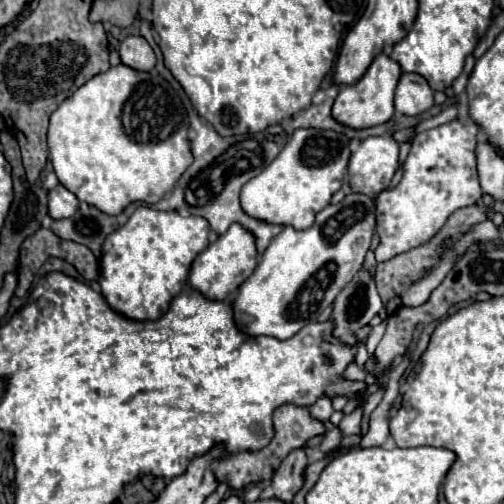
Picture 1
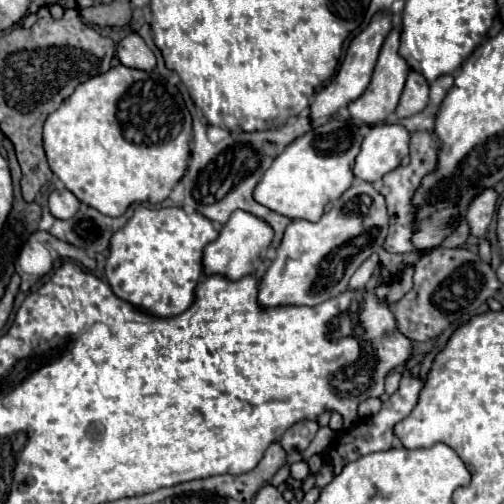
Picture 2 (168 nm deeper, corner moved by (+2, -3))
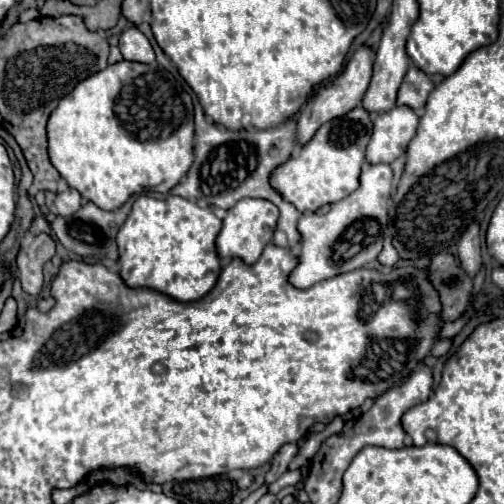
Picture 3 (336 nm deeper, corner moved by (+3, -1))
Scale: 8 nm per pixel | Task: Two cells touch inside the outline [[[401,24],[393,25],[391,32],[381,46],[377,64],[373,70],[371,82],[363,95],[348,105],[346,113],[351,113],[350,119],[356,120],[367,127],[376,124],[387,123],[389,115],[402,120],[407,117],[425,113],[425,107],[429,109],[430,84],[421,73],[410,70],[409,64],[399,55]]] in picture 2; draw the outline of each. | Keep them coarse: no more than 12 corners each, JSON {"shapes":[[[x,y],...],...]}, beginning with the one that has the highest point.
{"shapes":[[[401,24],[381,46],[371,82],[346,113],[367,127],[393,117],[409,64]],[[410,70],[395,119],[429,109],[430,84]]]}

